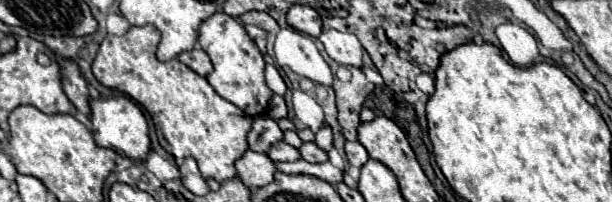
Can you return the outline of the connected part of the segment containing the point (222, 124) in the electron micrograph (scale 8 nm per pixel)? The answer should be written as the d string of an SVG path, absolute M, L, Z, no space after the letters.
M152 25L130 27L122 37L106 35L92 61L94 77L104 87L116 89L140 103L154 121L160 145L178 161L194 157L204 179L232 179L236 175L232 163L248 149L246 135L252 127L252 119L236 105L220 99L206 77L196 75L178 59L160 63L156 59L158 41L160 31Z

